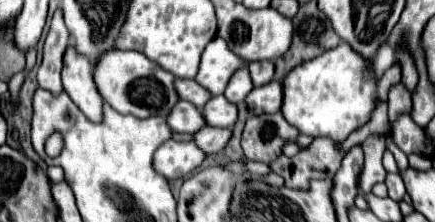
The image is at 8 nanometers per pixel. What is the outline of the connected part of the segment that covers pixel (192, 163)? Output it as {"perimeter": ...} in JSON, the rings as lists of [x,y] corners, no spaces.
{"perimeter":[[[169,139],[155,151],[153,169],[171,181],[171,179],[181,179],[191,171],[195,171],[203,159],[205,153],[201,153],[201,149],[193,141],[181,143]]]}

